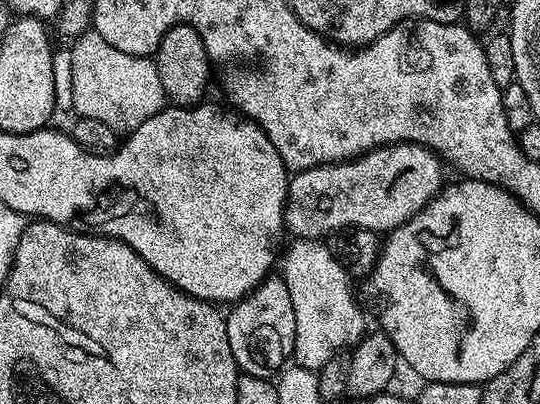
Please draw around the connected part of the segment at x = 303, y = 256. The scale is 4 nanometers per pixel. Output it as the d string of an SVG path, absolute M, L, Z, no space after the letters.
M293 238L292 244L285 246L282 251L282 278L288 290L290 304L290 318L292 321L292 355L295 366L305 367L311 371L319 372L330 357L341 354L345 349L351 348L360 342L366 334L364 315L356 308L356 299L352 296L352 283L347 266L336 260L336 255L327 247L327 242L319 239Z

